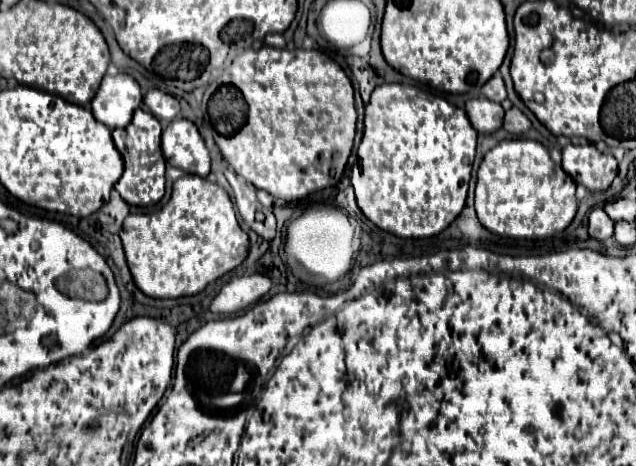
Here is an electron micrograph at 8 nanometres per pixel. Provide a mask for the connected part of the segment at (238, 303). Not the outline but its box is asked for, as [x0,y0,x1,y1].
[210,274,272,314]

